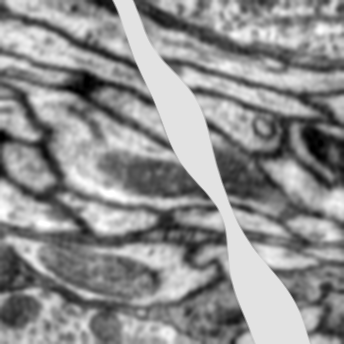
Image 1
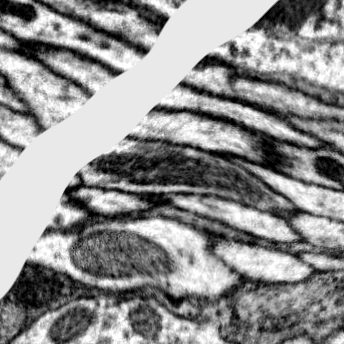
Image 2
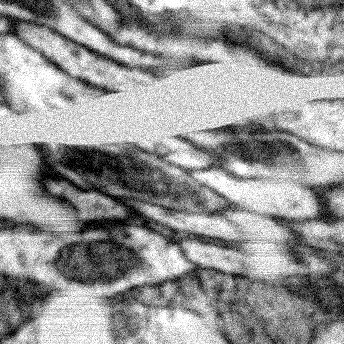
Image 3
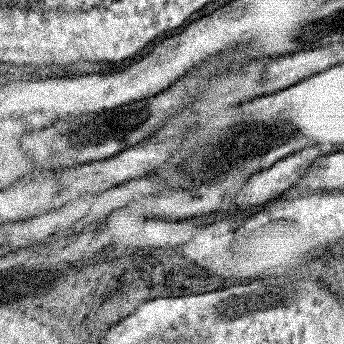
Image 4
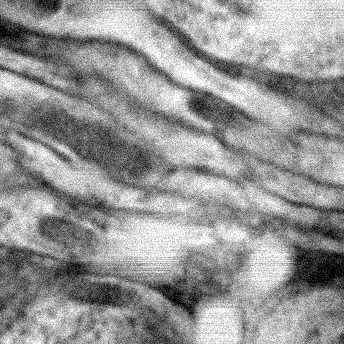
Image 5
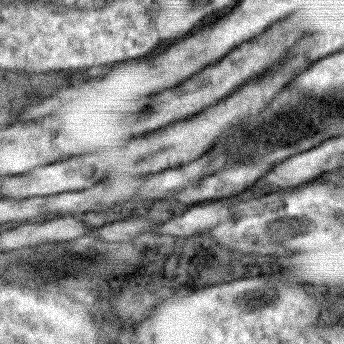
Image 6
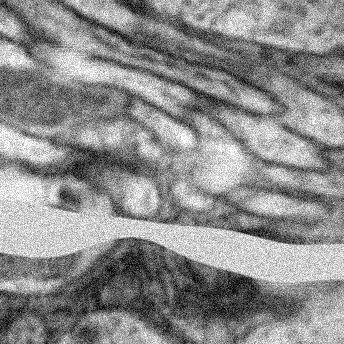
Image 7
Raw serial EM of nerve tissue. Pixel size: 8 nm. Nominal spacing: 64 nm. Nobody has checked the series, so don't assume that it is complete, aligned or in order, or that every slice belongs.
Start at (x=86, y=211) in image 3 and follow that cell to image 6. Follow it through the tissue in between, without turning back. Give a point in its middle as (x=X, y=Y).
(x=294, y=172)

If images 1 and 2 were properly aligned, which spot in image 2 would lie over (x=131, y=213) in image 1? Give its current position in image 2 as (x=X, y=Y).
(x=144, y=197)

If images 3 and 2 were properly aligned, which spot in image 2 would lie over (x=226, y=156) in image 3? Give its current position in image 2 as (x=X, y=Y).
(x=244, y=140)

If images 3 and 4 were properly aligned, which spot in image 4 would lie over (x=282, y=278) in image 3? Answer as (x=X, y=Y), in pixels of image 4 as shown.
(x=60, y=270)

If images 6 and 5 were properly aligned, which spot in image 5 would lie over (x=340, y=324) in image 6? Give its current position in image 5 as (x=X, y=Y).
(x=11, y=328)

